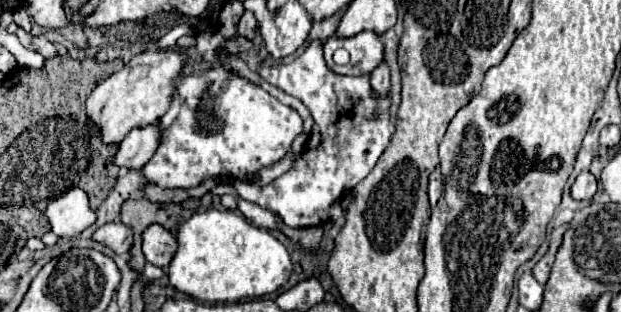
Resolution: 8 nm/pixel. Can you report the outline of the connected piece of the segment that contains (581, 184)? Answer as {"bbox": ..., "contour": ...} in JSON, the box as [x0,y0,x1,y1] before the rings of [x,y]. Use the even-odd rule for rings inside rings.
{"bbox":[571,172,597,200],"contour":[[[581,172],[581,174],[577,176],[577,180],[575,180],[575,184],[571,186],[571,196],[573,196],[575,200],[585,200],[585,198],[593,198],[595,190],[597,190],[597,180],[595,180],[595,176],[591,178],[591,174]]]}

